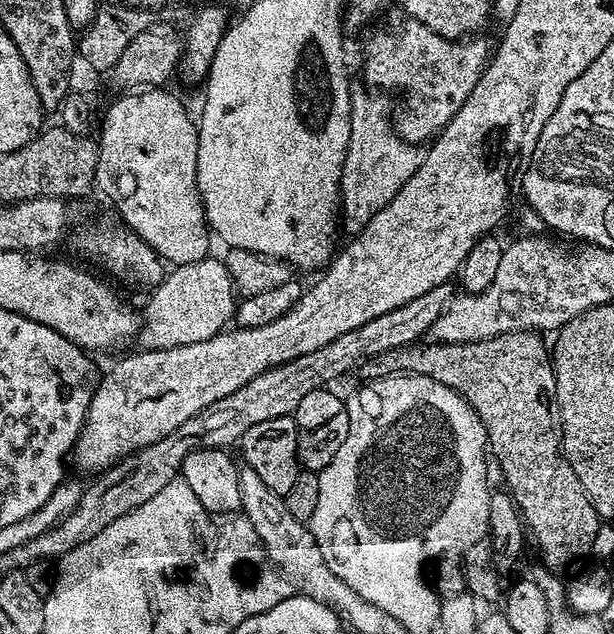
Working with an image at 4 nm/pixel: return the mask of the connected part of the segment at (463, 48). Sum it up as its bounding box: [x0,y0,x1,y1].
[361,17,491,145]

